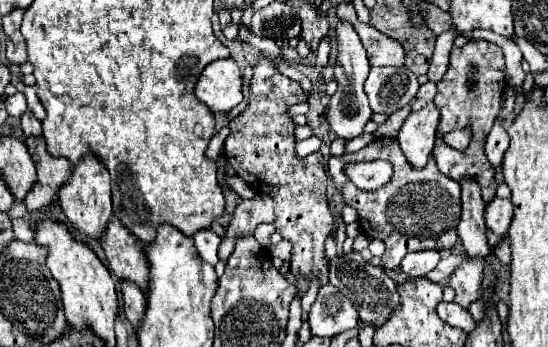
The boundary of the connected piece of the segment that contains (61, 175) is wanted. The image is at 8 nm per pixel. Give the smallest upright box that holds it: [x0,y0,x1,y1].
[25,137,73,213]

